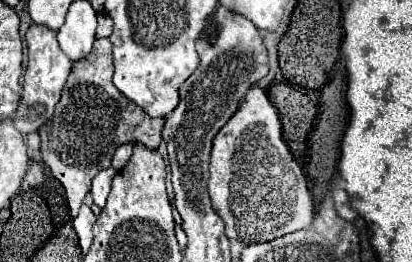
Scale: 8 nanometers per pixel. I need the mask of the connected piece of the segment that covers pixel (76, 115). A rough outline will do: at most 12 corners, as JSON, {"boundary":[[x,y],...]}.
{"boundary":[[111,40],[73,64],[39,130],[77,216],[121,144],[161,142],[113,86]]}

